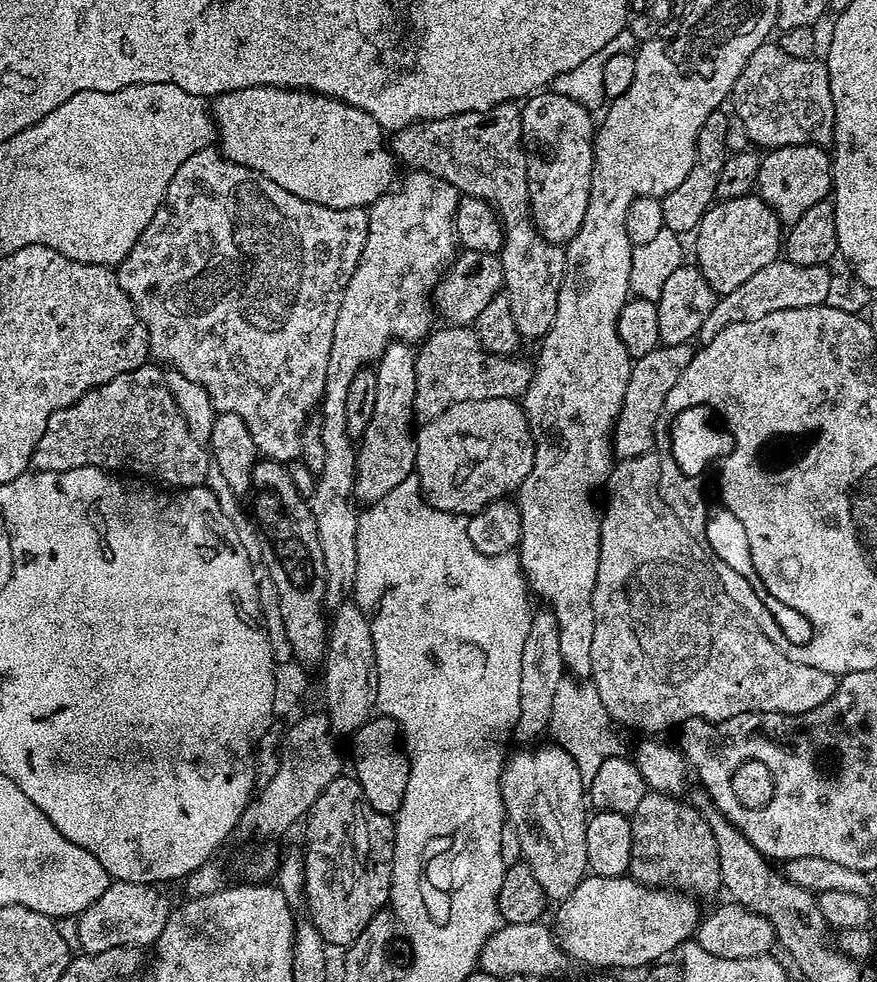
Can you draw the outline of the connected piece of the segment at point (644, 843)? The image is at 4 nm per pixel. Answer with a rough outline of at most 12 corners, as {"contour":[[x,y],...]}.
{"contour":[[647,791],[628,874],[648,887],[721,889],[718,844],[689,801]]}

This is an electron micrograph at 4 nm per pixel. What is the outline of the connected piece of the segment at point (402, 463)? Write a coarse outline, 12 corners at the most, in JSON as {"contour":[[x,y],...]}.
{"contour":[[393,340],[374,365],[352,495],[378,502],[416,467],[417,349]]}

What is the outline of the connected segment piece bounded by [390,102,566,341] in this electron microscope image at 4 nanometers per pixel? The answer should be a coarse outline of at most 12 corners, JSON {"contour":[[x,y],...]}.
{"contour":[[521,105],[391,133],[405,169],[500,217],[525,341],[554,322],[564,248],[532,221]]}

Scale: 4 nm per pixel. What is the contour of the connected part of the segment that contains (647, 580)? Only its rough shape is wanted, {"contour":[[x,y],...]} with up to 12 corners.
{"contour":[[608,475],[590,683],[617,725],[797,716],[790,662],[660,495]]}

